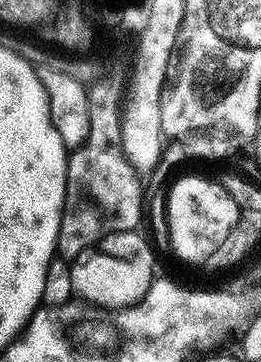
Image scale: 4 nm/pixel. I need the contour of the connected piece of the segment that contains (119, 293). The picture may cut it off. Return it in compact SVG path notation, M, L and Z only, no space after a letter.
M141 232L108 233L92 249L85 249L80 256L70 265L72 275L72 287L74 297L79 302L93 305L100 309L126 309L145 295L148 287L154 282L156 270L154 270L154 253L150 245L141 237Z

